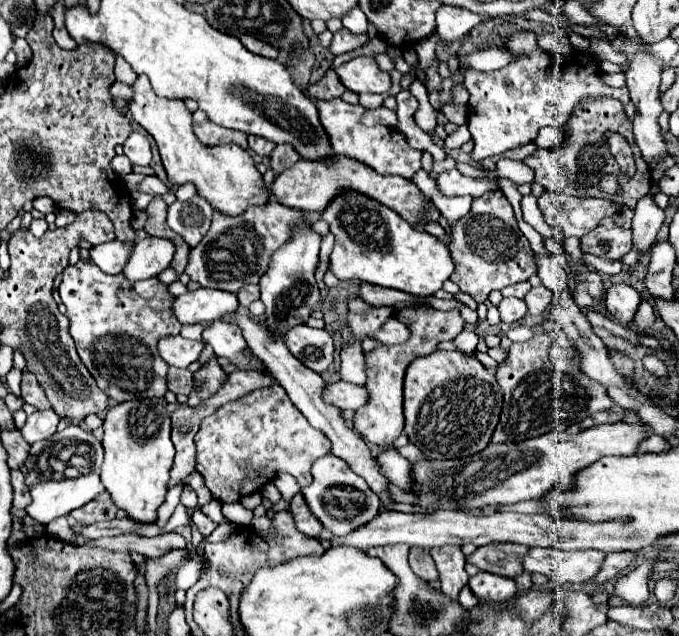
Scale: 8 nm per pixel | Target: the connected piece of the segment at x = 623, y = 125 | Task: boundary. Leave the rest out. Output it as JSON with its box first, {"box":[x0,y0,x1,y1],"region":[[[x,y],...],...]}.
{"box":[525,99,637,197],"region":[[[591,99],[583,107],[577,107],[565,127],[565,141],[557,149],[539,149],[535,155],[527,157],[525,163],[535,171],[535,183],[543,185],[549,191],[565,195],[583,195],[583,197],[605,197],[595,183],[599,183],[605,173],[621,173],[617,161],[609,153],[609,147],[603,141],[603,133],[613,131],[623,135],[633,149],[637,149],[631,121],[627,119],[623,105],[615,99]]]}

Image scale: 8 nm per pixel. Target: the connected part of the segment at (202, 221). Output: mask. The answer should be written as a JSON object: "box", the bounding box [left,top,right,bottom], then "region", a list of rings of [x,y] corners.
{"box":[167,195,211,247],"region":[[[199,195],[191,197],[189,201],[181,203],[175,201],[167,209],[167,223],[169,227],[183,237],[183,241],[189,247],[197,247],[203,239],[203,235],[211,227],[211,205],[207,205],[205,199],[199,199]]]}

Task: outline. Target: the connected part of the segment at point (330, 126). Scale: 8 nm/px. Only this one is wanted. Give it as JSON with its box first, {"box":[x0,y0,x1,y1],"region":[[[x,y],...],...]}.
{"box":[317,99,423,179],"region":[[[331,99],[331,101],[319,101],[317,111],[319,111],[319,121],[321,121],[323,129],[327,131],[329,143],[335,153],[357,159],[357,161],[373,167],[381,175],[401,175],[401,177],[409,179],[415,171],[421,169],[423,153],[411,149],[397,129],[383,127],[383,125],[363,127],[359,123],[361,115],[365,113],[365,109],[361,105],[351,105],[351,103],[345,103],[343,99]]]}

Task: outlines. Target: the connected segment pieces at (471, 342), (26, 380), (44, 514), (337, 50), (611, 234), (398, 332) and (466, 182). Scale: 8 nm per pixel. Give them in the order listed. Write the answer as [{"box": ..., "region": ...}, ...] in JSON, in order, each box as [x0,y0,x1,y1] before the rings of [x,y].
[{"box":[455,331,479,353],"region":[[[463,331],[463,333],[457,335],[455,345],[457,345],[463,353],[473,353],[475,347],[477,347],[477,341],[479,341],[479,337],[477,337],[473,331]]]},{"box":[21,371,51,409],"region":[[[25,371],[23,379],[21,379],[21,397],[25,403],[29,403],[37,409],[51,409],[51,403],[47,403],[47,395],[41,389],[37,377],[31,375],[29,371]]]},{"box":[25,457,103,525],"region":[[[29,457],[29,459],[25,461],[27,471],[29,471],[29,473],[25,475],[25,483],[27,483],[29,493],[31,493],[31,503],[27,505],[25,511],[27,511],[27,515],[31,515],[33,519],[37,519],[37,521],[43,523],[43,525],[51,523],[51,521],[57,519],[57,517],[63,517],[63,515],[71,513],[71,511],[77,509],[77,507],[83,507],[85,503],[89,503],[91,499],[95,499],[95,495],[103,493],[103,483],[101,483],[101,479],[99,479],[99,469],[97,469],[97,467],[95,467],[91,473],[81,475],[81,477],[77,477],[77,479],[55,481],[55,479],[43,479],[41,473],[35,471],[33,461],[35,461],[33,457]]]},{"box":[331,29,367,55],"region":[[[341,29],[333,35],[333,43],[331,43],[331,53],[333,55],[341,55],[347,51],[355,51],[357,47],[363,47],[367,43],[367,33],[363,35],[353,35],[349,29]]]},{"box":[579,217,631,261],"region":[[[609,217],[595,227],[595,231],[587,233],[579,239],[581,251],[591,253],[609,261],[619,261],[625,253],[631,251],[631,231],[615,225]]]},{"box":[369,317,409,345],"region":[[[389,317],[389,319],[383,323],[383,327],[381,327],[379,331],[371,333],[369,337],[375,339],[375,341],[379,341],[379,343],[395,345],[395,343],[403,343],[403,341],[407,339],[407,335],[409,335],[407,327],[405,327],[403,323],[399,323],[395,317]]]},{"box":[437,169,499,197],"region":[[[451,169],[451,171],[443,171],[441,175],[437,175],[437,189],[441,195],[447,195],[447,197],[457,197],[457,195],[473,195],[473,197],[479,197],[487,191],[493,191],[493,189],[499,189],[497,187],[497,179],[489,179],[489,177],[483,177],[483,179],[469,179],[469,177],[463,177],[457,169]]]}]

